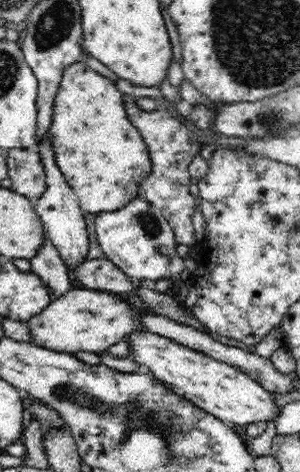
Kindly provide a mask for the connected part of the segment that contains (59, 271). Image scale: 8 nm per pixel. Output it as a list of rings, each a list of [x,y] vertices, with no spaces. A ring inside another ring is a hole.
[[[47,238],[42,250],[36,254],[34,259],[30,260],[30,264],[30,271],[46,283],[46,287],[50,291],[50,300],[58,298],[62,293],[71,289],[64,259],[60,258],[57,250],[52,243],[48,242]]]

